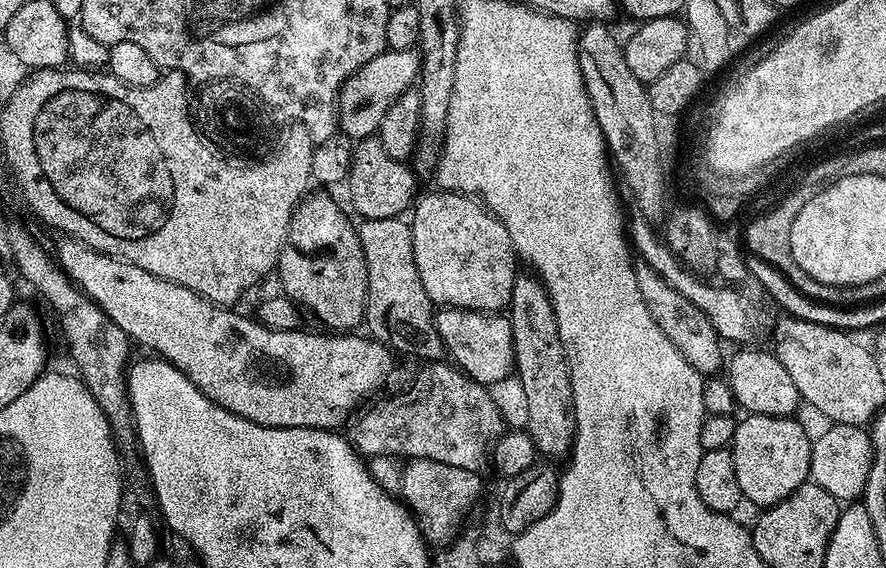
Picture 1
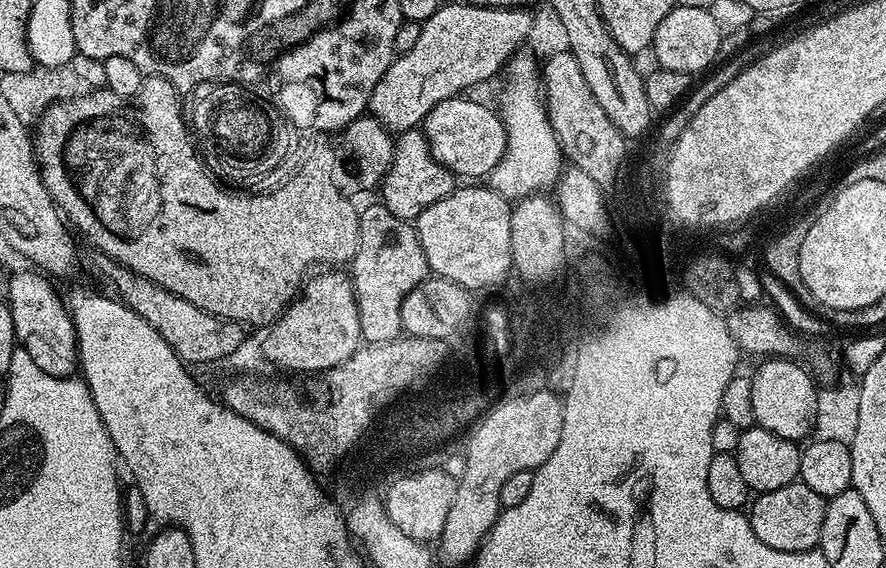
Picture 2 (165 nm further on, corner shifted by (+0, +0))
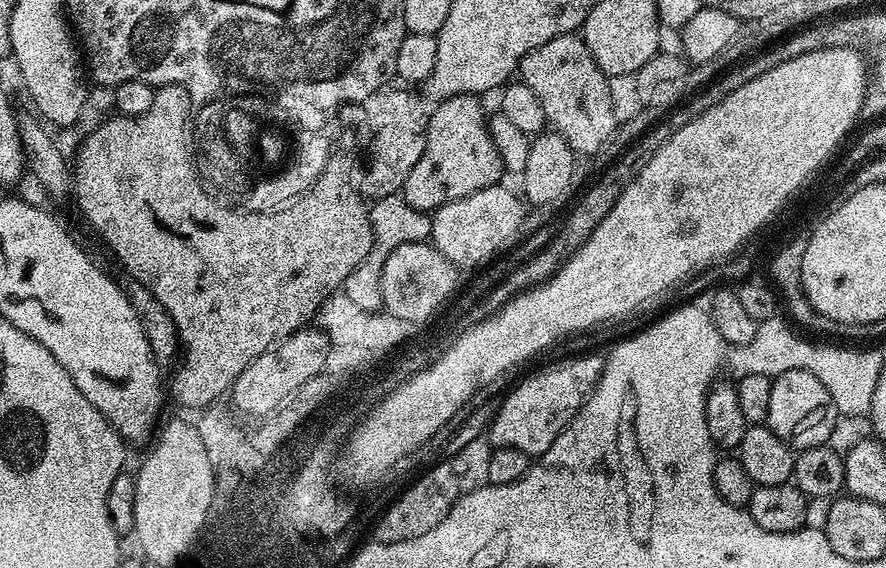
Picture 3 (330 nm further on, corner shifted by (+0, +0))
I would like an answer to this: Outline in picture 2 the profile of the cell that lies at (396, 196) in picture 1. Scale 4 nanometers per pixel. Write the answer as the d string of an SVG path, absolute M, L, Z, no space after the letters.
M411 128L395 137L392 150L392 165L384 175L378 192L381 192L382 203L390 210L390 214L398 214L398 218L412 222L434 202L446 198L457 187L457 177L442 166L432 156L428 139L420 128Z

